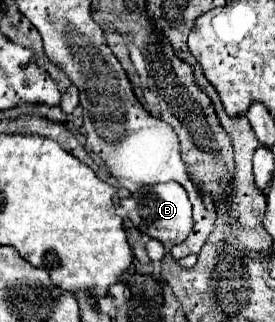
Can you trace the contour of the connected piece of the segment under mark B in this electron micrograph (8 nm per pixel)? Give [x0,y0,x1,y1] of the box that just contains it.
[121,182,193,244]

